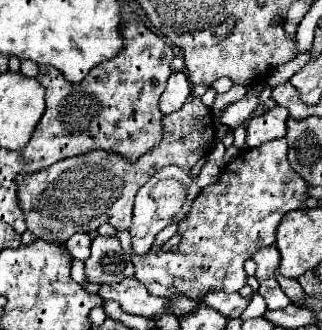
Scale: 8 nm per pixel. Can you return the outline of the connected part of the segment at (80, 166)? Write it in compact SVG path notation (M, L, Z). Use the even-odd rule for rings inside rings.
M193 96L187 98L179 112L163 118L163 128L167 128L167 132L163 132L163 140L145 152L135 164L111 152L91 150L75 158L59 160L41 172L19 174L17 200L25 214L27 230L31 230L41 240L55 240L55 244L65 244L75 232L97 230L97 226L103 222L109 222L117 230L129 230L137 190L155 172L169 164L191 170L201 158L209 154L215 144L213 114L199 98Z

